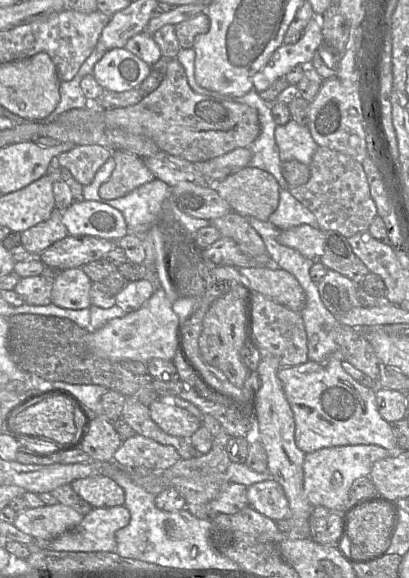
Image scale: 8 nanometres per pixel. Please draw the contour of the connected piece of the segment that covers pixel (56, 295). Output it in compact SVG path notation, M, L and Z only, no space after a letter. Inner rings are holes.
M81 267L59 271L53 280L52 303L68 309L89 308L92 283Z

